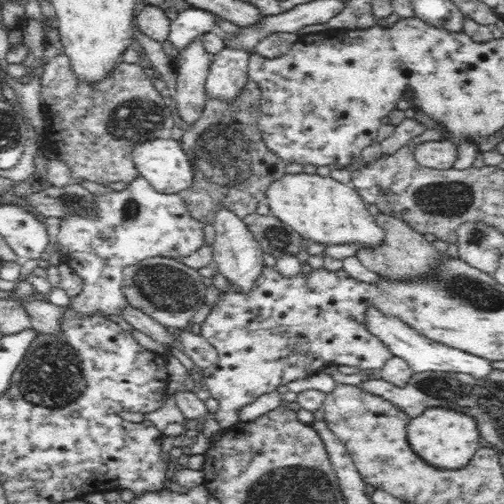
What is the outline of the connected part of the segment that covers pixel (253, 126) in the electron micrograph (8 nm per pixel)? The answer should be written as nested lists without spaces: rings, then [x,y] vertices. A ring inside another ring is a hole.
[[[250,82],[230,102],[216,100],[215,98],[208,99],[200,118],[180,136],[182,149],[194,167],[194,182],[190,189],[181,191],[179,194],[182,201],[187,204],[190,216],[202,222],[204,226],[213,224],[215,215],[222,208],[232,211],[244,220],[247,215],[255,213],[259,201],[266,201],[267,189],[270,188],[273,181],[287,176],[286,172],[302,172],[302,168],[294,168],[294,164],[282,161],[266,148],[256,118],[259,110],[258,83],[252,84]]]

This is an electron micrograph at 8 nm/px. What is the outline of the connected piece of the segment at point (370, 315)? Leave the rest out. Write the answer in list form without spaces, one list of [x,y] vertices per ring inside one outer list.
[[[368,307],[365,310],[365,324],[369,328],[369,332],[375,334],[387,346],[393,356],[405,360],[415,373],[428,371],[461,372],[476,379],[481,379],[490,375],[494,370],[490,365],[490,360],[458,350],[458,348],[446,346],[446,344],[439,343],[437,340],[432,340],[406,325],[402,320],[392,317],[392,315],[388,316],[380,313],[376,310],[376,307]]]

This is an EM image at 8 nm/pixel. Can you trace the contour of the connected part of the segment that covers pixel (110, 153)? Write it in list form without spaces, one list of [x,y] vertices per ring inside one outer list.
[[[61,54],[45,66],[40,66],[39,74],[40,97],[42,97],[45,114],[43,140],[49,153],[57,156],[70,168],[71,184],[85,180],[100,185],[117,182],[132,183],[139,175],[133,160],[134,148],[152,139],[172,138],[174,128],[172,105],[166,104],[164,97],[155,89],[151,78],[144,73],[144,69],[138,65],[138,62],[130,64],[120,60],[112,70],[110,78],[107,77],[102,82],[84,82],[75,75],[70,59]]]

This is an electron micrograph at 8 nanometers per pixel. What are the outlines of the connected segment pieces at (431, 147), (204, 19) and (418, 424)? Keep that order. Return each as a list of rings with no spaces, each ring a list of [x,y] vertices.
[[[448,138],[424,141],[414,149],[418,164],[426,168],[452,168],[458,159],[458,150]]]
[[[194,7],[180,11],[171,21],[167,40],[174,47],[183,49],[196,36],[209,31],[218,31],[216,17],[214,13]]]
[[[428,408],[420,416],[409,420],[407,430],[412,450],[430,466],[442,470],[465,467],[481,447],[482,439],[475,419],[454,409]]]

